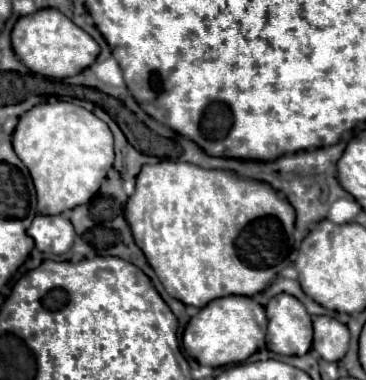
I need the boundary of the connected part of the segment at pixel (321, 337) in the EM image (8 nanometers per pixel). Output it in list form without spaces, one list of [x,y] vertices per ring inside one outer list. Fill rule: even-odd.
[[[313,317],[313,349],[325,361],[343,359],[349,345],[349,329],[333,317]]]

